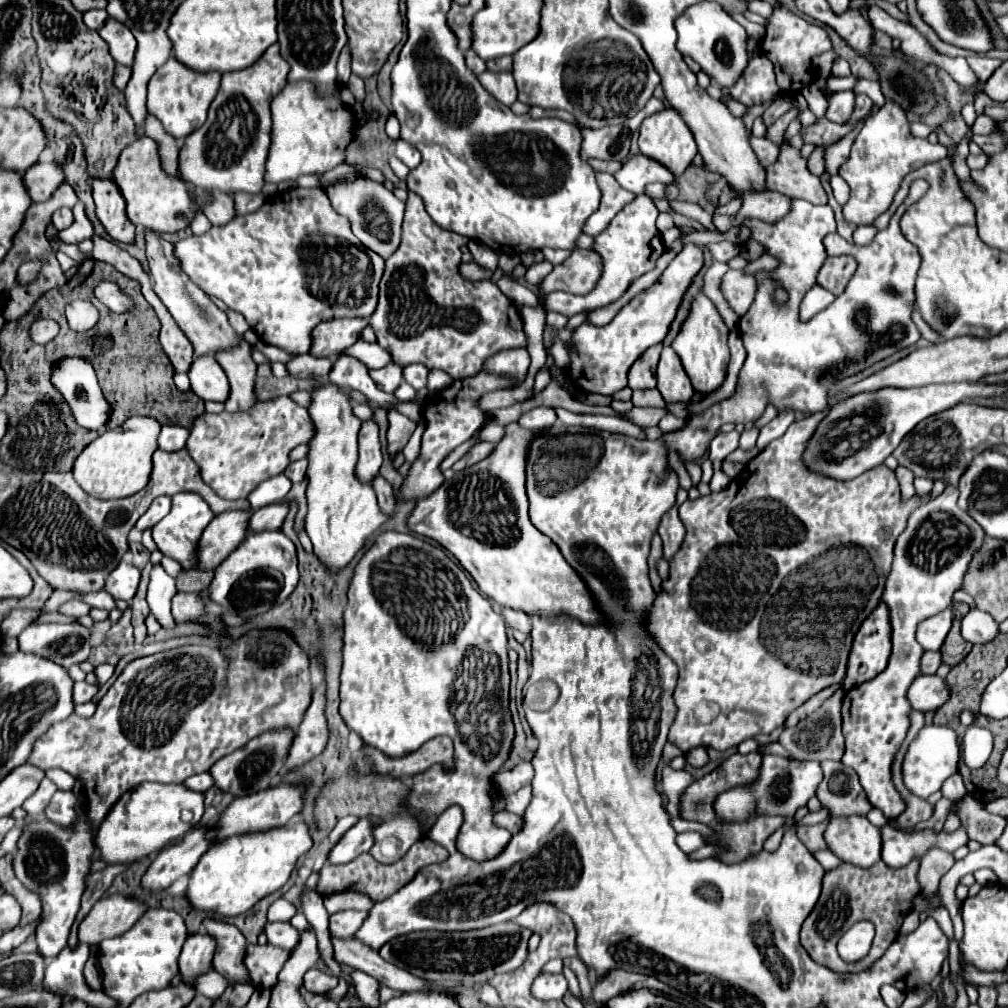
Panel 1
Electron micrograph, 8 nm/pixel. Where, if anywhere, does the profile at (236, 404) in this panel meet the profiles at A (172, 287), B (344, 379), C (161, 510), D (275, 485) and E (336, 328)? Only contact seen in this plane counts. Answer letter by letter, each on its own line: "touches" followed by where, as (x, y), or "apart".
A: touches (229, 350)
B: apart
C: apart
D: apart
E: apart

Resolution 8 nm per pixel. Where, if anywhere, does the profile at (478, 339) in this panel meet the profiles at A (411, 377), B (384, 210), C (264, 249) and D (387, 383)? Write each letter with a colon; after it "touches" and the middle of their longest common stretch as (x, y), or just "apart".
A: touches (419, 363)
B: touches (401, 230)
C: touches (378, 288)
D: touches (397, 365)

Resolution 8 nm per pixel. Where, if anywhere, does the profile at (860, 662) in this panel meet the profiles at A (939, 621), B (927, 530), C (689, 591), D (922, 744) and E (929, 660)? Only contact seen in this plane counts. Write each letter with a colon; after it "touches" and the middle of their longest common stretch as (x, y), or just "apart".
A: apart
B: touches (890, 649)
C: touches (853, 640)
D: apart
E: apart

